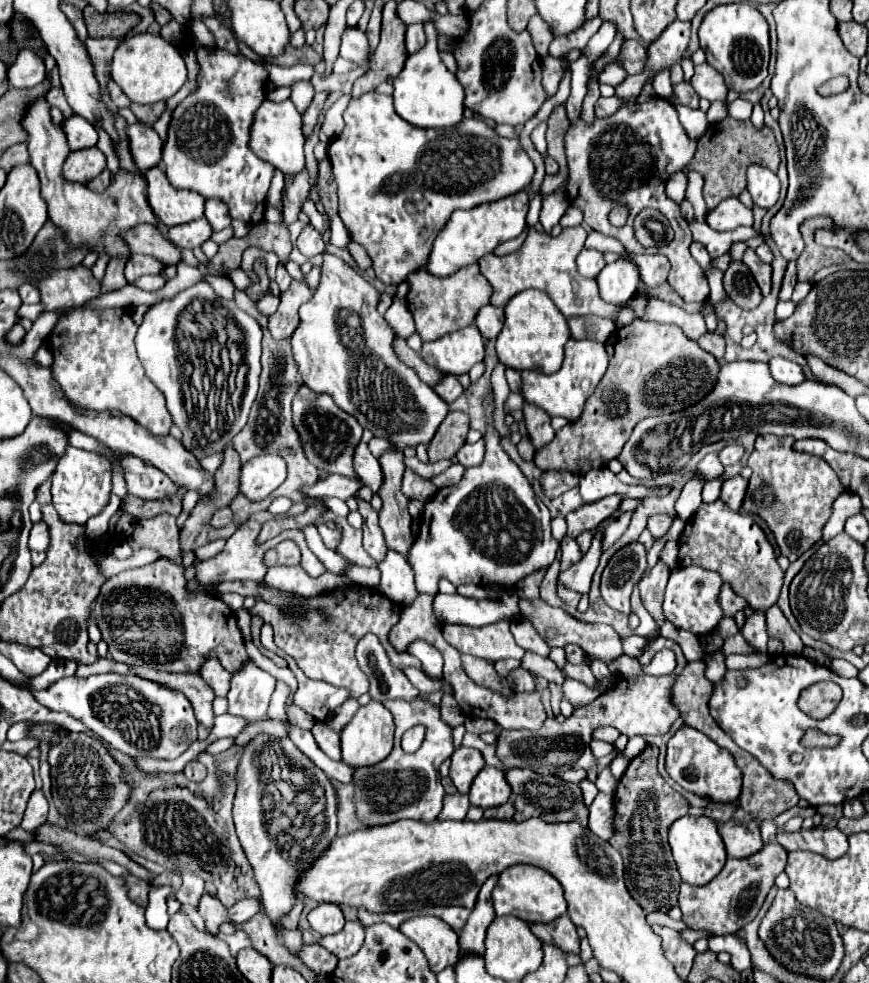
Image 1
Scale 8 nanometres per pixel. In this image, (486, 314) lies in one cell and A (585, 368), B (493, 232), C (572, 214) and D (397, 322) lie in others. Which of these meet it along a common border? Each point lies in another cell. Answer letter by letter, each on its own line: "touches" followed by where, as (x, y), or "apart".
A: apart
B: apart
C: apart
D: apart

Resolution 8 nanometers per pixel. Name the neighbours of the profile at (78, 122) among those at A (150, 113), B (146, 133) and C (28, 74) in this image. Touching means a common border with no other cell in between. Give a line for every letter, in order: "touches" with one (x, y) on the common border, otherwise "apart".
A: apart
B: apart
C: apart

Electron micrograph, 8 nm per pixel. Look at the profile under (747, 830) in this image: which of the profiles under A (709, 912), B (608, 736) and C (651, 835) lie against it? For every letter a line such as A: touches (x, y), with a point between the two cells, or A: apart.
A: touches (747, 856)
B: apart
C: apart

